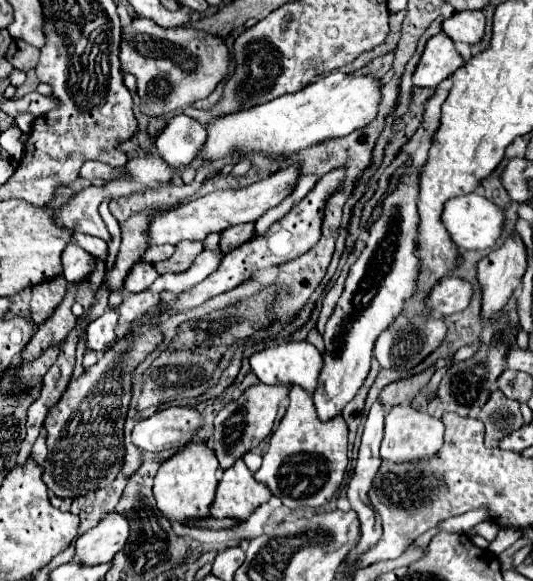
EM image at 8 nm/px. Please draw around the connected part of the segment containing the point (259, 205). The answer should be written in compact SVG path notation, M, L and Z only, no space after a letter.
M289 166L247 188L211 192L203 198L181 204L173 210L163 210L163 212L151 214L151 222L149 222L149 230L147 230L147 240L149 240L147 246L149 248L161 246L161 244L177 246L181 240L203 240L211 232L221 232L229 226L243 224L243 222L255 222L265 210L277 206L293 190L295 182L297 182L297 166Z

